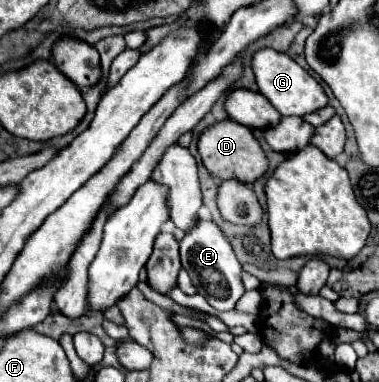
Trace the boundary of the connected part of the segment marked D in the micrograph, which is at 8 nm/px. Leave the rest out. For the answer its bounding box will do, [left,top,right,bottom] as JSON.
[198,120,268,184]

